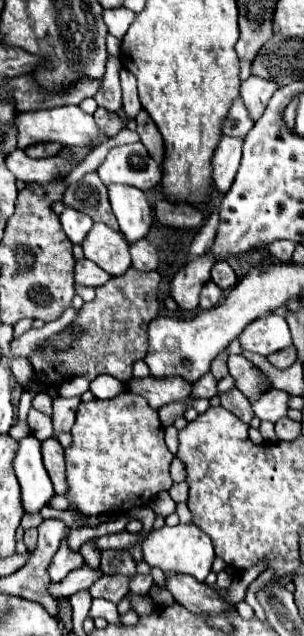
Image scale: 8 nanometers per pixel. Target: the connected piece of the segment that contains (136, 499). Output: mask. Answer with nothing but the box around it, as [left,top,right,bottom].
[64,393,174,515]

